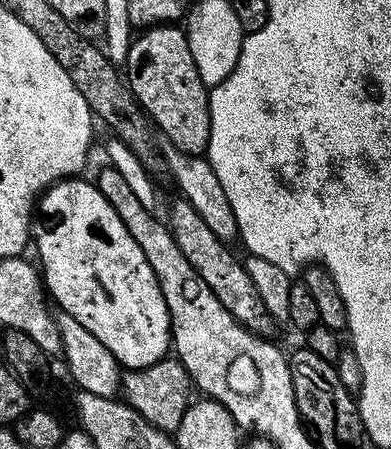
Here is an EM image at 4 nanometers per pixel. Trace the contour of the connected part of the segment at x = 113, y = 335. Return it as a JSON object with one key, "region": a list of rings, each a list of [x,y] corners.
{"region":[[[72,176],[46,187],[44,198],[37,202],[37,225],[33,230],[33,243],[39,253],[38,265],[41,267],[41,281],[46,293],[60,307],[62,313],[73,316],[113,356],[120,367],[127,370],[145,369],[168,357],[172,349],[171,317],[165,304],[165,296],[161,296],[161,284],[149,268],[149,260],[145,260],[145,252],[137,248],[137,240],[129,236],[129,228],[117,216],[113,204],[105,200],[94,181],[86,182],[86,177]]]}

